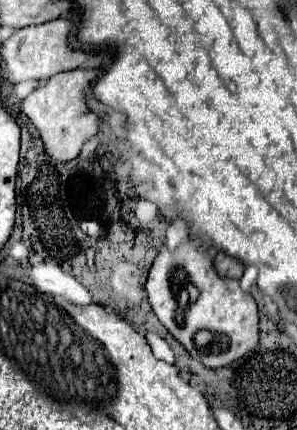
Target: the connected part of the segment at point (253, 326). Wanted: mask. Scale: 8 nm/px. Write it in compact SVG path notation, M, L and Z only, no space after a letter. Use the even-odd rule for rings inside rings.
M191 239L179 245L175 251L161 247L149 271L145 291L157 319L189 351L189 355L201 361L205 367L225 367L245 357L259 343L259 313L253 295L245 293L239 287L237 279L221 277L213 267L213 255L207 249L195 245ZM177 267L181 267L187 273L189 281L201 291L199 299L187 307L181 323L177 321L177 297L171 291L171 273Z

